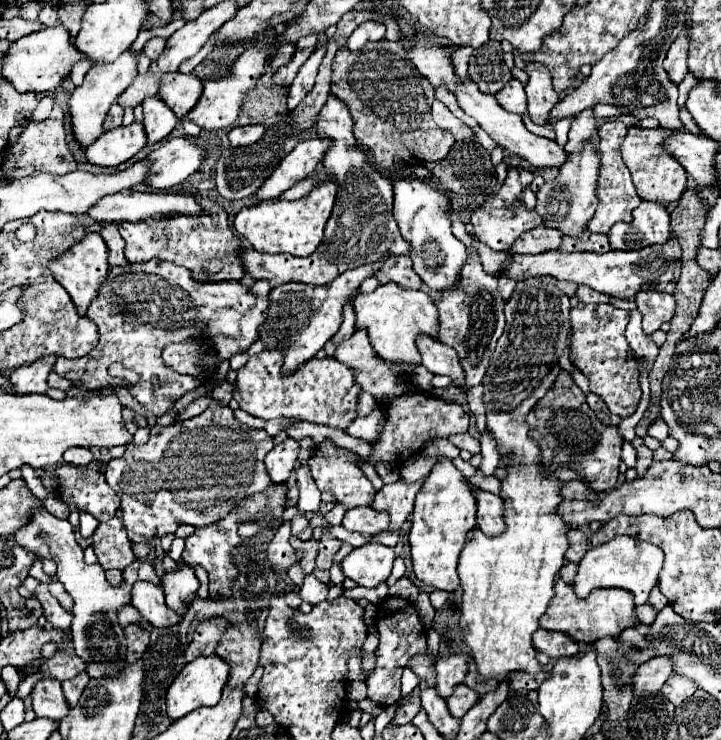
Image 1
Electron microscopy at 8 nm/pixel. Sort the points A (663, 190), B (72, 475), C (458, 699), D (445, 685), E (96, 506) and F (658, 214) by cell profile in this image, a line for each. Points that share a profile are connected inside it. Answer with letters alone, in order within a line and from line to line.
A
B E
C
D
F

